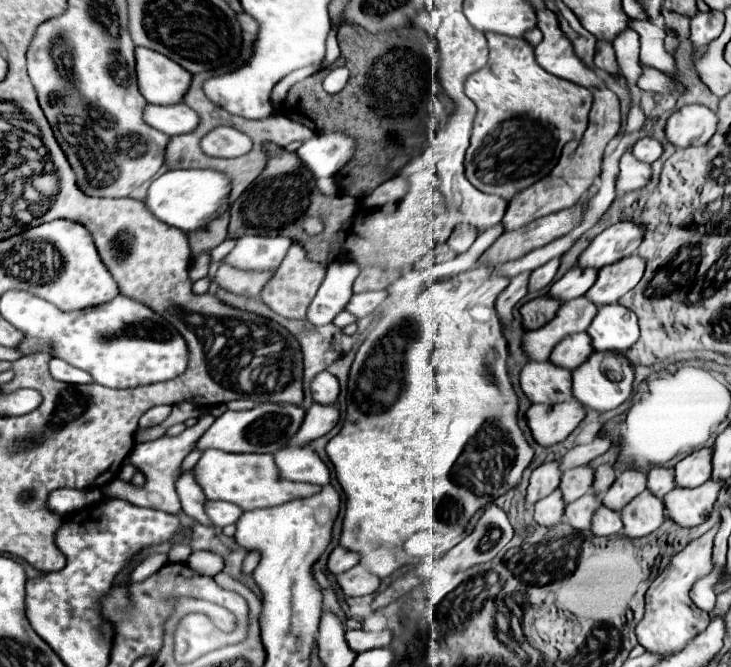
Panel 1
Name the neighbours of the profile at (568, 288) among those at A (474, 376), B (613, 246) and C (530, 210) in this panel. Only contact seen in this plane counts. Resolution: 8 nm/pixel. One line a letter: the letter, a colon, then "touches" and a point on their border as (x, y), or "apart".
A: apart
B: touches (586, 267)
C: apart

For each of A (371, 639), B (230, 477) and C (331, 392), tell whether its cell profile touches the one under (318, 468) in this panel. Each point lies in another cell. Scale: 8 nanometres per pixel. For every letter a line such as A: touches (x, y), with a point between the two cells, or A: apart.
A: apart
B: touches (289, 478)
C: apart

